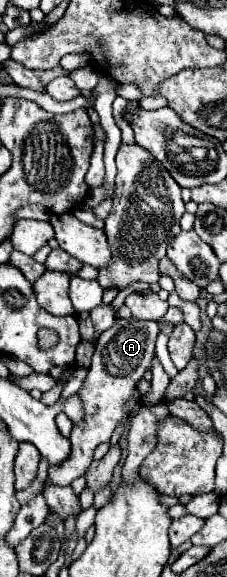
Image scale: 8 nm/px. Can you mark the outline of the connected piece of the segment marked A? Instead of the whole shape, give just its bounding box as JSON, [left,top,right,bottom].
[48,318,160,486]

